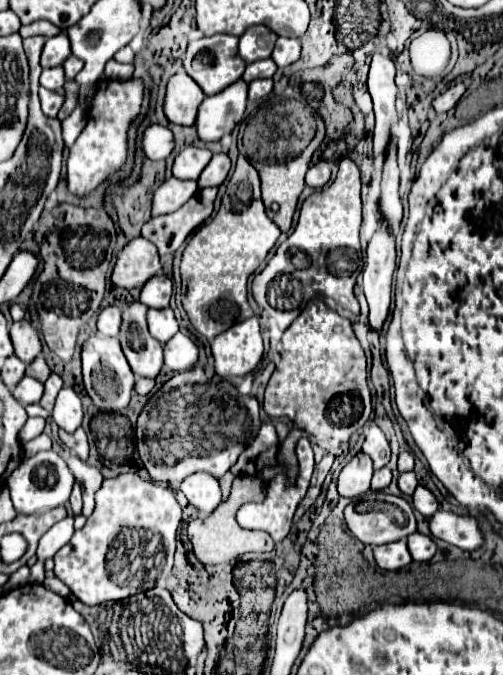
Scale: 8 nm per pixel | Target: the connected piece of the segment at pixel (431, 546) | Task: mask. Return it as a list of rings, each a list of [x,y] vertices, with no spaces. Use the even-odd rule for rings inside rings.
[[[414,532],[408,536],[408,550],[412,554],[412,560],[416,562],[426,562],[434,556],[436,552],[436,544],[432,542],[432,538],[420,534],[420,532]]]

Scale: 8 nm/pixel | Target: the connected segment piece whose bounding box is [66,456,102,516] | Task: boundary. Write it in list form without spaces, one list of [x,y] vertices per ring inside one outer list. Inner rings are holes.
[[[70,456],[66,460],[70,472],[74,474],[74,478],[80,482],[82,486],[82,496],[84,496],[84,508],[82,508],[82,514],[84,516],[90,516],[92,510],[94,510],[94,494],[96,490],[100,488],[102,484],[102,474],[98,468],[94,466],[88,466],[86,462],[82,462],[80,458],[76,456]]]

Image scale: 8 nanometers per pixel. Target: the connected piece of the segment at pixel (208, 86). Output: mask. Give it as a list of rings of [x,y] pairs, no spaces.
[[[218,34],[218,36],[190,42],[184,68],[192,76],[192,80],[204,90],[204,94],[212,96],[218,94],[218,90],[224,90],[226,86],[238,82],[242,78],[242,72],[246,70],[246,62],[238,54],[238,38],[228,34]]]

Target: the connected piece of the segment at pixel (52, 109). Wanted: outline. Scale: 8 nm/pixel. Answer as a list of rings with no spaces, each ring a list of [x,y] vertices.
[[[40,86],[40,104],[42,104],[42,112],[44,112],[48,118],[56,118],[60,106],[64,104],[64,96]]]

